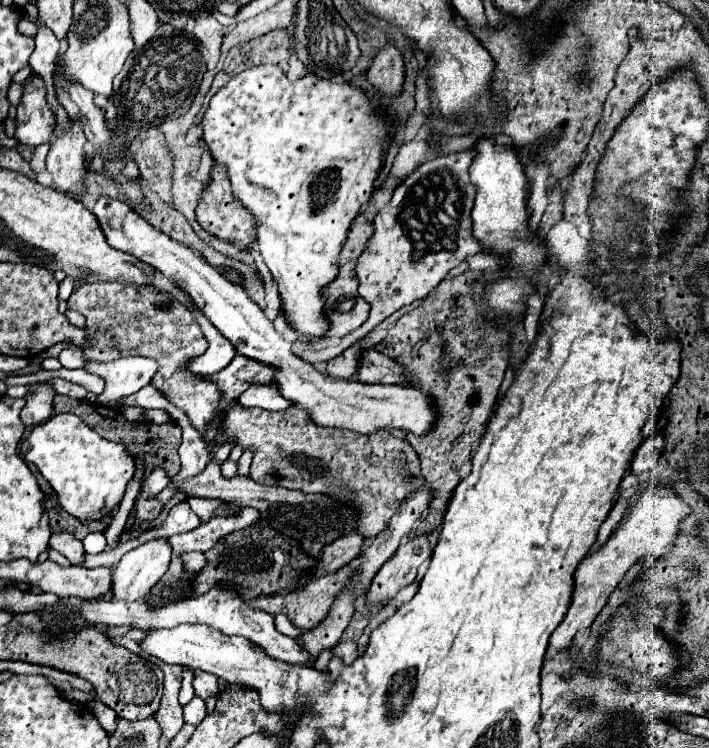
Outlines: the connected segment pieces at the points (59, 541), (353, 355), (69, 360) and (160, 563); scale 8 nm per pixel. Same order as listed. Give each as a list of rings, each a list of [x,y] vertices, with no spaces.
[[[52,534],[50,546],[54,550],[58,550],[60,554],[64,554],[70,560],[70,564],[74,564],[74,566],[76,564],[80,564],[80,566],[84,564],[84,556],[86,556],[84,546],[72,534]]]
[[[354,344],[352,348],[348,348],[346,352],[342,352],[340,356],[328,360],[326,364],[326,374],[332,374],[332,378],[352,378],[358,366],[358,354],[360,354],[360,346]]]
[[[73,344],[68,345],[68,348],[64,348],[58,356],[58,360],[64,368],[82,368],[86,358],[82,356],[82,350]]]
[[[166,538],[146,542],[126,552],[112,572],[110,600],[144,600],[170,566]]]

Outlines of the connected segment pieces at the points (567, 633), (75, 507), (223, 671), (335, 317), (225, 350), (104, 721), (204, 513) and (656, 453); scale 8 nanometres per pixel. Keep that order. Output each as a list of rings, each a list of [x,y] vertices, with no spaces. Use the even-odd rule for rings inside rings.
[[[654,486],[642,494],[638,504],[632,508],[628,520],[594,552],[590,552],[580,566],[574,572],[574,592],[572,602],[568,606],[568,612],[564,620],[558,624],[554,634],[550,636],[548,652],[564,652],[570,648],[572,638],[578,630],[586,630],[598,612],[608,602],[608,594],[616,588],[616,584],[622,580],[624,572],[642,556],[650,554],[654,558],[660,558],[666,548],[672,544],[672,540],[680,532],[682,518],[690,512],[690,508],[668,488],[668,486]]]
[[[58,414],[58,416],[52,416],[48,422],[36,426],[32,430],[32,434],[22,442],[22,456],[28,462],[32,462],[42,472],[42,476],[50,482],[50,486],[58,494],[62,508],[68,514],[80,518],[82,522],[100,520],[110,510],[114,510],[120,504],[126,484],[134,476],[134,470],[136,470],[134,458],[130,456],[130,452],[126,450],[124,444],[104,440],[88,424],[84,424],[76,414]]]
[[[180,624],[172,630],[168,628],[150,630],[148,636],[142,640],[142,648],[146,654],[156,656],[168,664],[180,664],[180,666],[188,666],[190,670],[202,670],[222,678],[228,684],[256,690],[260,694],[260,704],[266,712],[276,712],[280,716],[286,716],[284,730],[290,732],[294,732],[296,724],[306,714],[312,712],[312,706],[318,702],[318,698],[328,694],[328,690],[334,686],[334,680],[330,680],[328,670],[324,672],[310,666],[292,666],[268,658],[264,650],[252,646],[252,642],[248,642],[246,638],[226,636],[214,628],[200,626],[200,624]],[[296,698],[304,698],[302,710],[298,710]]]
[[[346,262],[340,266],[338,278],[334,278],[328,286],[324,286],[322,294],[326,296],[324,316],[328,318],[330,328],[326,336],[346,336],[358,326],[362,326],[368,318],[370,304],[360,298],[358,282],[354,276],[354,262]]]
[[[194,304],[188,308],[190,308],[194,320],[200,324],[200,328],[208,340],[208,350],[190,362],[190,370],[196,374],[212,376],[212,374],[220,372],[224,366],[228,366],[228,362],[232,362],[236,352],[232,350],[232,344],[208,322],[208,318],[204,318],[204,314],[200,314],[200,310],[196,310]]]
[[[94,698],[94,700],[90,700],[88,702],[88,708],[92,710],[92,714],[96,714],[96,718],[98,718],[98,722],[102,724],[102,728],[106,730],[106,732],[110,732],[114,726],[116,726],[116,712],[112,712],[110,708],[106,708],[98,698]]]
[[[188,498],[188,504],[190,508],[202,518],[202,522],[208,522],[210,516],[214,514],[216,506],[220,504],[222,500],[210,500],[210,498]]]
[[[658,432],[652,438],[648,438],[646,444],[634,454],[634,460],[630,464],[632,474],[640,476],[640,474],[648,472],[660,460],[662,450],[664,450],[664,436],[662,436],[662,432]]]

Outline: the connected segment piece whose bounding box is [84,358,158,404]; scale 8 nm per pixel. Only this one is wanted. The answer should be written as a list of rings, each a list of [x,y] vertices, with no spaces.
[[[120,358],[106,364],[88,362],[84,368],[106,380],[106,388],[98,396],[98,402],[108,404],[148,386],[158,364],[150,358]]]

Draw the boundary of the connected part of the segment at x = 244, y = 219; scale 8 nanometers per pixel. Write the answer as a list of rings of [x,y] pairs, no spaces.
[[[216,164],[212,166],[212,182],[198,202],[196,218],[198,218],[198,222],[204,230],[208,230],[210,234],[216,234],[218,238],[234,242],[238,248],[248,248],[248,246],[254,244],[254,238],[256,238],[256,230],[254,230],[254,224],[252,224],[254,218],[246,208],[242,208],[232,198],[232,190],[230,190],[230,182],[228,182],[224,166],[216,166]]]

